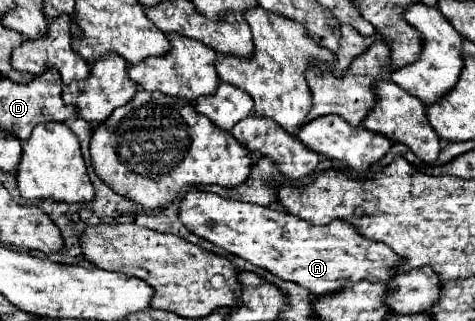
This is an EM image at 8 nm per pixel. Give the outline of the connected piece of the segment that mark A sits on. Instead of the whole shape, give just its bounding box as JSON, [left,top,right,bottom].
[179,189,399,295]

